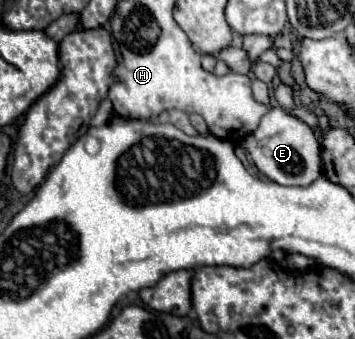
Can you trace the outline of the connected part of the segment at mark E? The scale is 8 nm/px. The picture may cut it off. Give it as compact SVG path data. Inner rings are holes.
M271 107L263 115L259 127L251 135L247 135L241 145L249 151L257 169L279 185L307 187L321 175L319 139L315 137L313 129L307 123L287 113L283 107Z

